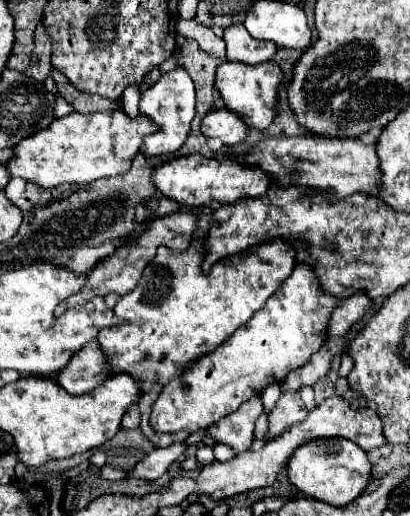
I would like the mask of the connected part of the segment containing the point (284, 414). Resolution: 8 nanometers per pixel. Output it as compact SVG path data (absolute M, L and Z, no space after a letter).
M293 392L281 394L281 398L277 400L275 408L269 414L269 436L267 436L267 440L281 434L285 428L301 422L307 416L307 412L309 410L303 402L293 400Z

